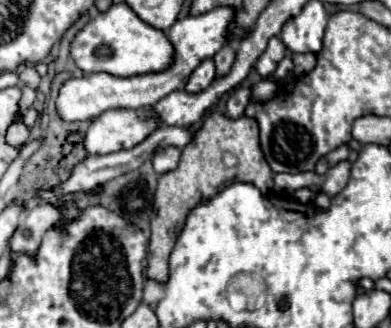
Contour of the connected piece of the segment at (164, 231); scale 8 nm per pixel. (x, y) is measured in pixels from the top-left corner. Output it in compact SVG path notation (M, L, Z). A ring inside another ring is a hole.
M210 114L202 128L196 132L192 142L182 150L182 158L176 170L166 172L158 180L158 190L154 196L156 216L150 222L152 236L150 236L150 248L148 248L148 278L164 284L168 282L168 258L172 254L172 246L176 244L176 238L180 236L180 230L184 228L184 222L188 214L192 212L192 206L198 206L204 202L204 198L212 198L212 194L220 194L224 186L230 186L232 182L248 182L254 184L264 196L272 192L274 188L274 174L268 166L268 162L262 156L260 144L258 144L258 126L252 118L238 118L230 120L224 114ZM232 152L238 158L238 164L228 168L222 162L222 154Z

